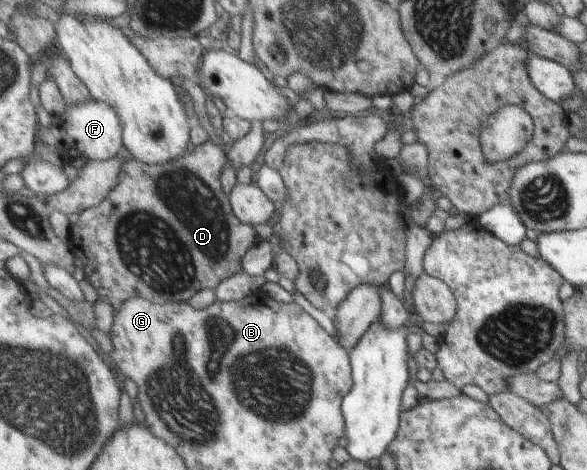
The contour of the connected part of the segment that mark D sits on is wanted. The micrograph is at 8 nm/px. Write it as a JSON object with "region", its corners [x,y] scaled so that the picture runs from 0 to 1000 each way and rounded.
{"region":[[[353,298],[330,311],[308,343],[295,343],[278,353],[252,353],[237,340],[221,338],[206,357],[201,391],[186,409],[179,428],[164,443],[143,449],[123,485],[123,534],[128,543],[155,530],[162,551],[162,572],[172,581],[169,594],[179,598],[179,615],[199,615],[199,628],[167,623],[191,653],[201,660],[216,636],[240,630],[269,647],[293,640],[319,640],[336,619],[349,611],[368,615],[383,591],[414,579],[414,551],[422,532],[440,513],[431,483],[411,474],[402,462],[392,419],[376,394],[376,368],[387,351],[387,330],[376,313]]]}

